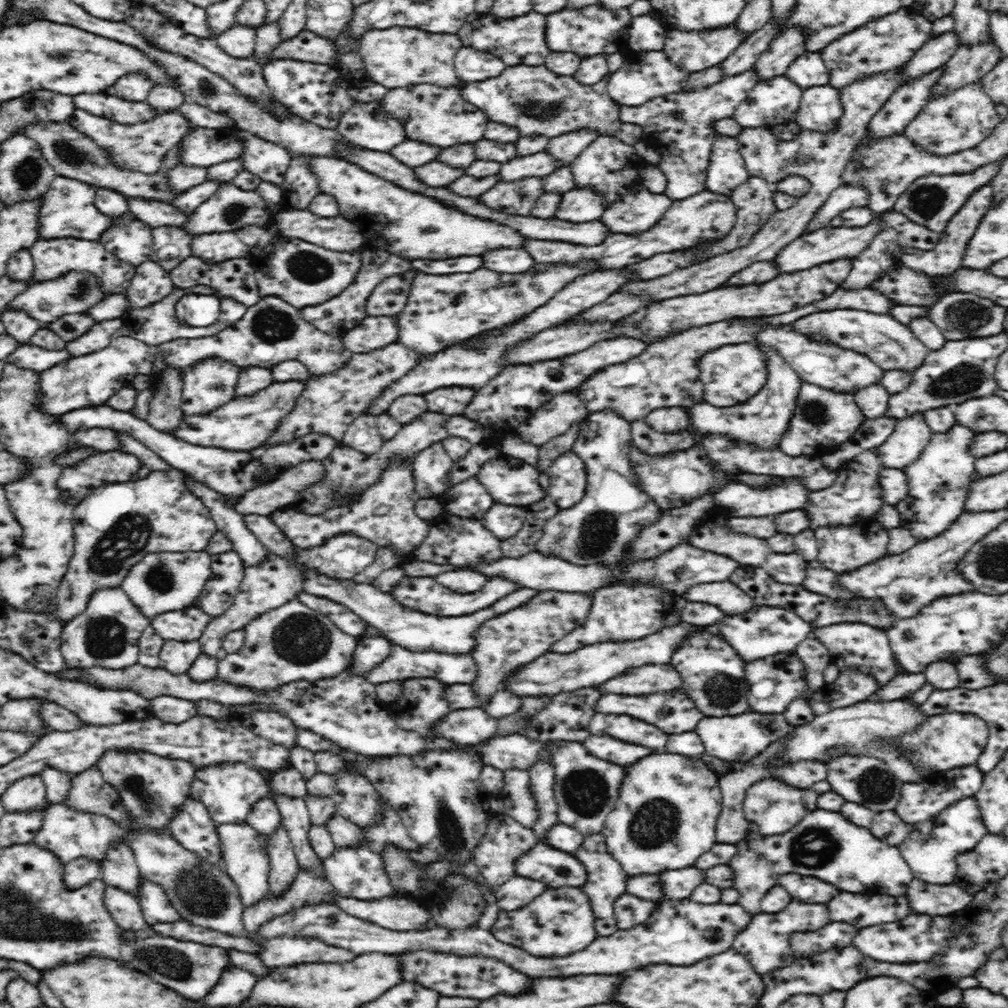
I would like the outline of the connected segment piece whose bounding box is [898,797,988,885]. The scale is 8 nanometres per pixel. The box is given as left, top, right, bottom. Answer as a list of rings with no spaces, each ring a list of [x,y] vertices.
[[[975,797],[953,802],[941,813],[935,814],[927,821],[914,823],[910,827],[908,836],[898,846],[900,854],[912,868],[914,877],[933,885],[954,883],[957,856],[972,850],[988,833]]]

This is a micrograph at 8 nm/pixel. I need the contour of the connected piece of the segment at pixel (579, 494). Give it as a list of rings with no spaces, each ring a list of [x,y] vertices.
[[[572,449],[555,458],[548,467],[547,474],[549,475],[547,496],[554,501],[555,506],[560,509],[568,509],[582,500],[586,492],[586,465]]]

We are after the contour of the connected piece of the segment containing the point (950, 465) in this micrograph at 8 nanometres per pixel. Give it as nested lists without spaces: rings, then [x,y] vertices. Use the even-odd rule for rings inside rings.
[[[958,423],[948,432],[932,433],[920,456],[903,468],[909,491],[895,508],[901,520],[899,526],[908,529],[916,540],[928,540],[942,534],[964,512],[970,476],[975,472],[976,458],[969,453],[969,444],[975,434]]]

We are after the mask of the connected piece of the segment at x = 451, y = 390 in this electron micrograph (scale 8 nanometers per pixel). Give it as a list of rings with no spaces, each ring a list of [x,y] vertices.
[[[450,386],[428,392],[428,394],[424,395],[424,398],[430,412],[437,412],[447,416],[462,415],[476,392],[476,390],[464,386]]]

